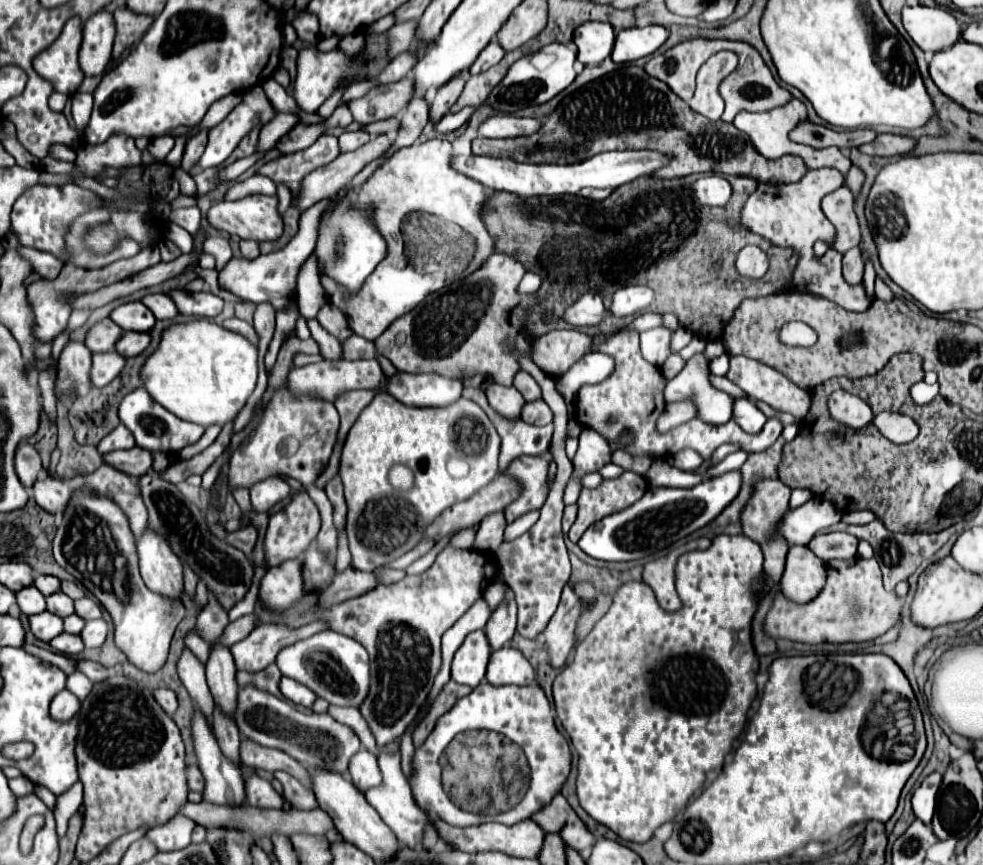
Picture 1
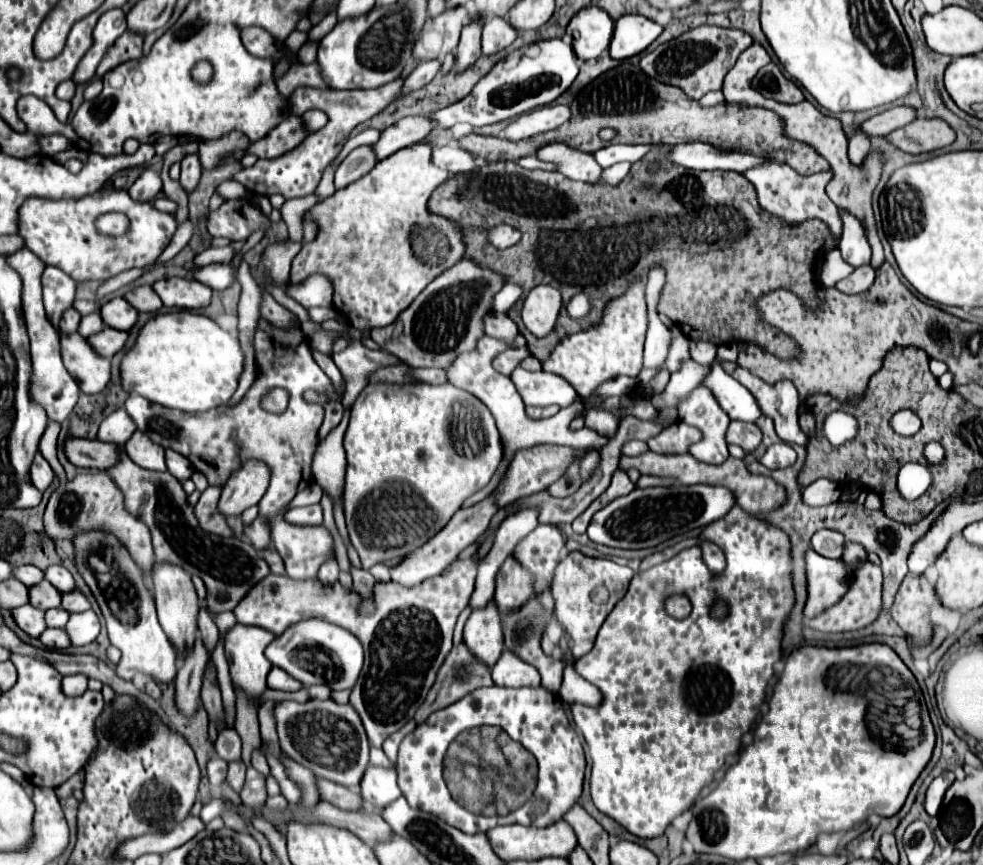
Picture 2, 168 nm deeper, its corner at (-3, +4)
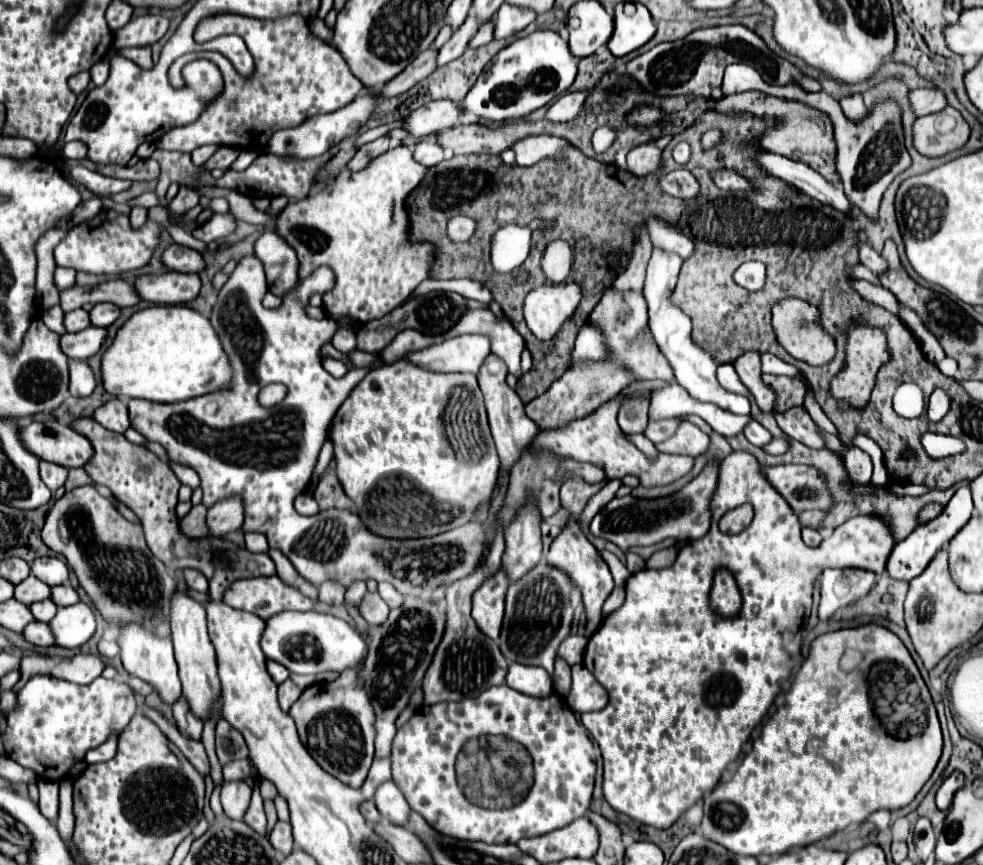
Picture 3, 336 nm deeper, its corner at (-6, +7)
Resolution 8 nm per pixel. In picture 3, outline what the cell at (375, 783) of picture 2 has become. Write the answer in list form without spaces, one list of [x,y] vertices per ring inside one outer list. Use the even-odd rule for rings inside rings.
[[[392,780],[384,782],[384,784],[378,788],[374,802],[376,802],[380,814],[382,814],[388,822],[392,822],[392,824],[396,824],[396,826],[406,826],[406,824],[408,824],[412,808],[408,806],[404,794],[398,790],[398,786],[396,786]]]

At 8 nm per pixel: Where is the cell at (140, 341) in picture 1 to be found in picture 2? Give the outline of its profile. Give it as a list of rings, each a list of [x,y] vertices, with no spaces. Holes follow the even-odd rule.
[[[105,327],[101,333],[97,333],[97,337],[89,337],[89,343],[93,345],[93,349],[97,349],[97,353],[111,359],[115,353],[119,353],[125,347],[127,337],[129,337],[129,333],[125,333],[125,331]]]

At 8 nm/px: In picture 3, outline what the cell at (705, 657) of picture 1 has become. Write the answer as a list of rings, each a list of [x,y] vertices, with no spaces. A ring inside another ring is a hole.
[[[734,450],[732,454],[728,454],[722,462],[720,462],[720,478],[718,478],[718,486],[712,494],[710,500],[710,512],[712,512],[712,522],[710,522],[710,530],[704,538],[698,538],[694,542],[688,542],[680,548],[676,562],[670,568],[662,568],[662,570],[650,570],[644,568],[636,574],[632,574],[626,582],[626,600],[622,604],[620,610],[612,612],[602,626],[590,636],[590,642],[596,646],[596,654],[592,660],[592,674],[594,678],[600,682],[600,686],[606,688],[608,692],[608,704],[598,710],[598,712],[588,712],[582,714],[582,724],[588,728],[588,732],[594,736],[594,740],[598,742],[600,750],[602,750],[602,758],[604,758],[604,798],[608,800],[608,804],[612,804],[614,810],[642,822],[648,826],[656,826],[656,828],[670,828],[690,806],[694,806],[698,802],[698,798],[704,796],[704,792],[712,790],[722,772],[726,770],[726,766],[730,762],[734,762],[740,752],[742,752],[742,744],[750,738],[750,732],[754,730],[754,726],[766,716],[770,704],[774,702],[774,698],[780,692],[780,682],[788,680],[794,668],[794,656],[800,654],[800,646],[802,646],[802,636],[800,636],[800,628],[804,622],[804,612],[812,608],[812,592],[814,592],[814,584],[820,578],[822,570],[832,568],[832,566],[844,566],[844,568],[864,568],[864,570],[872,570],[878,576],[882,576],[886,572],[886,562],[888,556],[896,544],[894,540],[894,532],[892,526],[888,526],[890,522],[886,522],[884,516],[880,514],[860,514],[850,518],[848,522],[844,522],[844,526],[838,526],[834,530],[832,536],[824,538],[822,544],[818,548],[810,548],[802,542],[800,538],[800,524],[798,524],[798,516],[794,514],[794,510],[790,508],[790,504],[772,488],[772,484],[766,480],[766,476],[762,474],[762,464],[744,450]],[[740,504],[752,504],[754,506],[754,520],[752,524],[742,530],[740,534],[722,534],[718,530],[718,520],[732,508],[740,506]],[[726,568],[732,572],[738,590],[742,594],[742,608],[734,614],[734,616],[722,616],[718,612],[714,612],[710,608],[710,590],[712,590],[712,582],[714,582],[714,574],[716,570]]]

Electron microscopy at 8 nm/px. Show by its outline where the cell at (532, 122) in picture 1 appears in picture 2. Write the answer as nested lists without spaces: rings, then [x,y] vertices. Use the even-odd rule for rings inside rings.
[[[547,105],[547,107],[539,107],[531,113],[517,117],[503,129],[503,133],[505,133],[505,139],[509,141],[521,141],[521,139],[529,139],[539,133],[545,133],[545,131],[557,129],[569,117],[571,113],[567,105],[551,105],[551,107]]]

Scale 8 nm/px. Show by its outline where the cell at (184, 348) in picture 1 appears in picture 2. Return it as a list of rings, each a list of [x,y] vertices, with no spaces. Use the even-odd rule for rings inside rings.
[[[189,311],[159,313],[139,333],[135,347],[123,357],[125,391],[147,397],[169,409],[205,413],[227,405],[245,369],[245,355],[235,335],[223,331],[211,317]]]

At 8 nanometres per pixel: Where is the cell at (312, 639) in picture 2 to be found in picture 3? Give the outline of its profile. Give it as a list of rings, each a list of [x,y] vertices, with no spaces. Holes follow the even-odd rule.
[[[280,612],[266,620],[266,628],[260,640],[266,658],[280,662],[292,674],[320,674],[320,672],[344,672],[360,662],[366,652],[366,644],[360,634],[344,620],[322,612]]]

